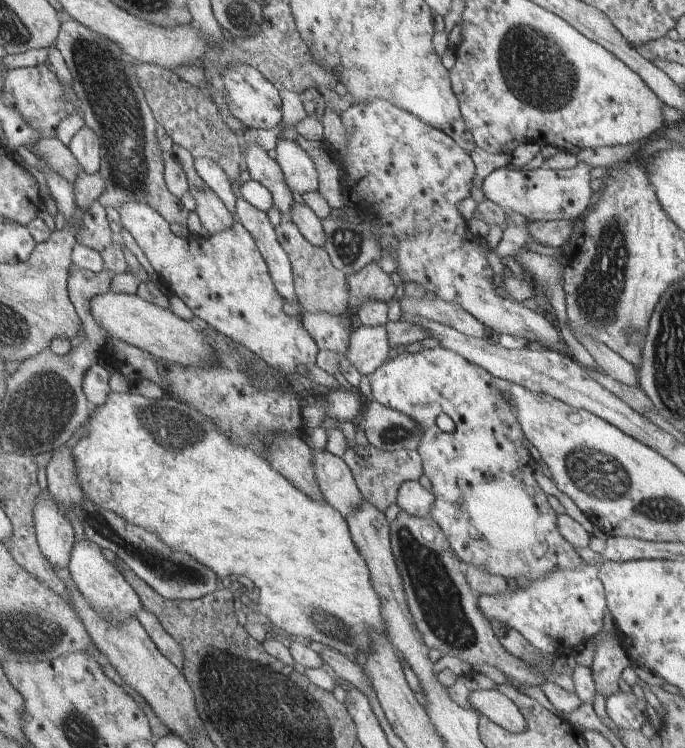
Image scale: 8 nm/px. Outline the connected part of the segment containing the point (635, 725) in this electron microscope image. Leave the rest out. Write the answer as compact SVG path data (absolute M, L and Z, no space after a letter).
M620 691L608 696L605 706L610 720L619 729L638 732L649 719L646 713L646 700L636 698L632 692L624 694Z

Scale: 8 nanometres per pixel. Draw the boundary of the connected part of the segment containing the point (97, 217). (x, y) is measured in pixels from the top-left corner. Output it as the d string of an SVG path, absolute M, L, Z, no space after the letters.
M97 200L92 202L83 219L84 233L77 236L77 242L101 254L101 250L112 245L109 220L104 206Z

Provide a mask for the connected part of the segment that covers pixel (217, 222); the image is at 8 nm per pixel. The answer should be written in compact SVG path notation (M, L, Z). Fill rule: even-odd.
M192 189L190 193L197 199L198 206L195 211L201 222L202 229L207 233L208 238L234 226L232 215L212 189Z

